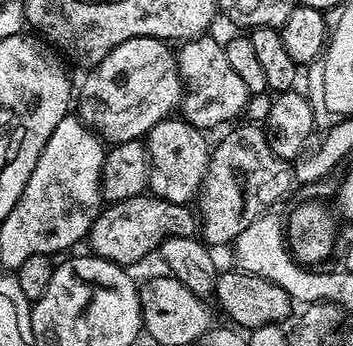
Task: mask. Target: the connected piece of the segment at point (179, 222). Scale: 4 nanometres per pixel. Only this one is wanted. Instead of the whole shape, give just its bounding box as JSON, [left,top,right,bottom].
[90,195,197,267]

